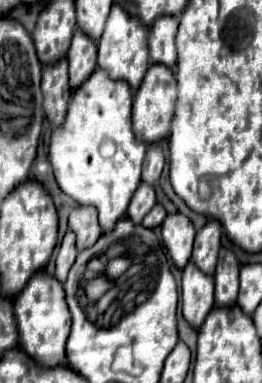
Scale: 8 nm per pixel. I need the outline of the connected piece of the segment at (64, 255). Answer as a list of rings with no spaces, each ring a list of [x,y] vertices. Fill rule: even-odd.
[[[68,231],[64,241],[62,241],[62,245],[60,245],[58,257],[56,257],[56,279],[60,283],[66,281],[66,275],[70,271],[70,267],[74,265],[76,255],[78,255],[78,251],[76,251],[76,245],[74,245],[74,233]]]

